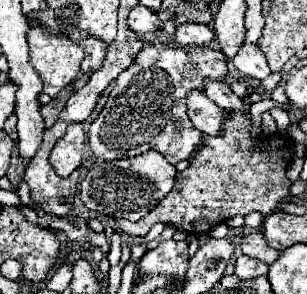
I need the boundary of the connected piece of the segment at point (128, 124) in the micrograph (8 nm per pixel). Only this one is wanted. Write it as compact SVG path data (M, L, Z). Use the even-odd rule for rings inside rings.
M147 42L137 54L135 62L117 76L117 84L111 90L101 114L89 126L89 146L97 158L117 160L133 158L147 150L161 152L167 162L177 164L189 160L201 142L199 130L195 130L187 116L187 92L191 88L203 90L203 80L225 80L227 62L225 56L209 46L169 46Z

